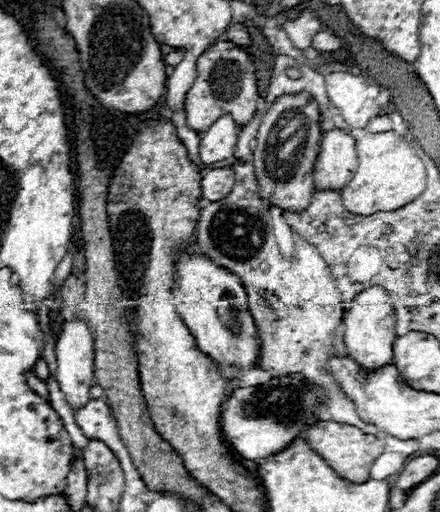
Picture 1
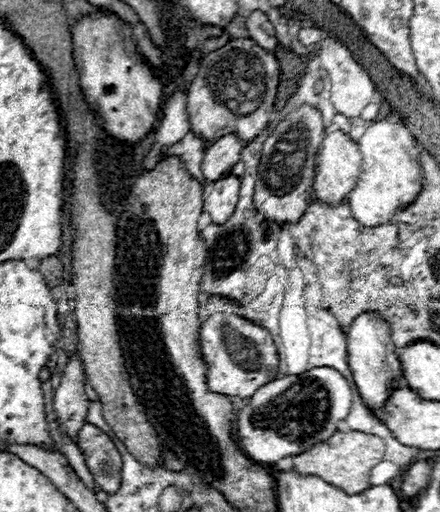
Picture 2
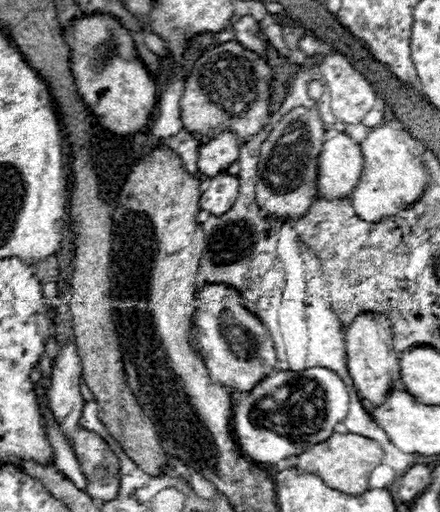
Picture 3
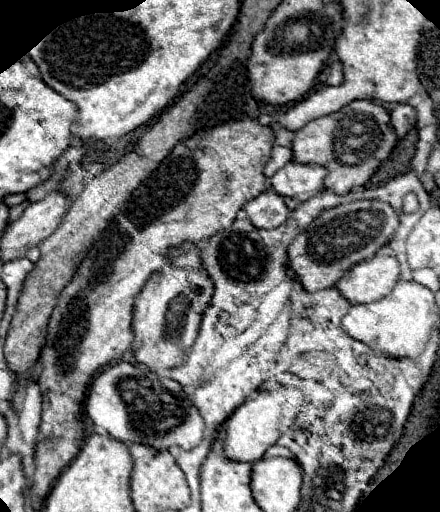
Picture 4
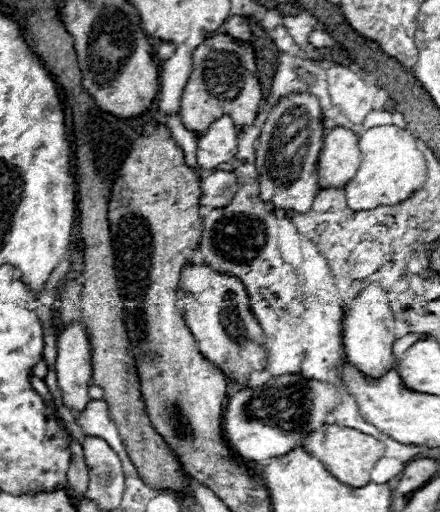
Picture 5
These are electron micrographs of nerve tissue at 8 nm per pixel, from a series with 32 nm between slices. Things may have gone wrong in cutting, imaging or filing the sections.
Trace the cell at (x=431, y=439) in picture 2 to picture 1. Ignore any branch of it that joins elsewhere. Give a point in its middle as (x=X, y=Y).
(x=382, y=400)

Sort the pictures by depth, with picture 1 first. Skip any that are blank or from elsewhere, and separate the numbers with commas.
1, 5, 4, 3, 2

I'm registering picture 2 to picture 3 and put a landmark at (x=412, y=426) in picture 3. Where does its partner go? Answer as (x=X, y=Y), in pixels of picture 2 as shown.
(x=414, y=421)

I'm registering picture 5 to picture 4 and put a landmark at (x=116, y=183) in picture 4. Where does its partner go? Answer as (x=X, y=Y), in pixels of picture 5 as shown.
(x=96, y=284)

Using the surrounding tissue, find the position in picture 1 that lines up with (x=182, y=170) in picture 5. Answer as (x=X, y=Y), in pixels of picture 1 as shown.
(x=183, y=167)

